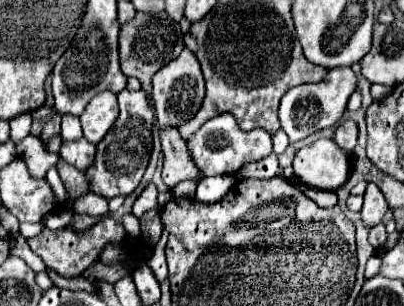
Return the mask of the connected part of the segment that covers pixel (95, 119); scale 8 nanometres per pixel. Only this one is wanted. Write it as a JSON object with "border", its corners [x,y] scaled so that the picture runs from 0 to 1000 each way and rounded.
{"border":[[[277,301],[238,307],[198,386],[208,451],[228,471],[243,471],[262,444],[262,431],[277,418],[287,386],[292,386],[287,307]]]}

